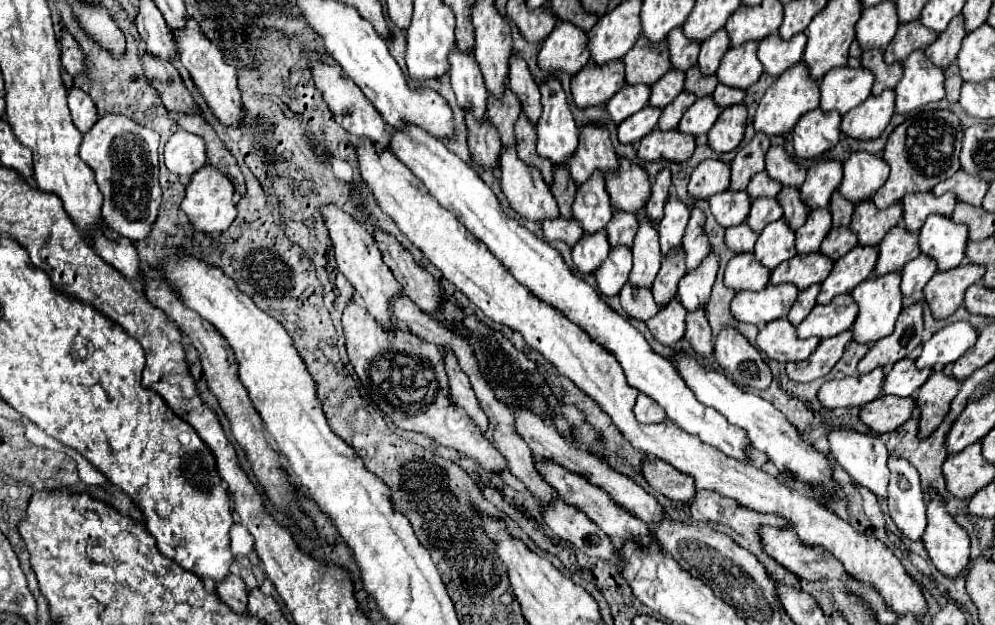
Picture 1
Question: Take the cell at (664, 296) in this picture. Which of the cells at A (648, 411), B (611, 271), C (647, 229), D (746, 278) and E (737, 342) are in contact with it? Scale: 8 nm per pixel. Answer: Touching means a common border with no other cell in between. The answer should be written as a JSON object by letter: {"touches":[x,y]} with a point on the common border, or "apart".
{"A":"apart","B":"apart","C":{"touches":[658,271]},"D":"apart","E":"apart"}

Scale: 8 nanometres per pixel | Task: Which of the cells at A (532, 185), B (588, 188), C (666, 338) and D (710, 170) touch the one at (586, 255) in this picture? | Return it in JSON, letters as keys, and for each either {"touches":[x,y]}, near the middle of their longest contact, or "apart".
{"A":"apart","B":{"touches":[594,232]},"C":"apart","D":"apart"}

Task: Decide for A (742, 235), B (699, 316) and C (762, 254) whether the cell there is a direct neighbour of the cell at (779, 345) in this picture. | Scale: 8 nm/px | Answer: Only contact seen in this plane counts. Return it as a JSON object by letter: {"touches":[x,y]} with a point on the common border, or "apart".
{"A":"apart","B":"apart","C":"apart"}

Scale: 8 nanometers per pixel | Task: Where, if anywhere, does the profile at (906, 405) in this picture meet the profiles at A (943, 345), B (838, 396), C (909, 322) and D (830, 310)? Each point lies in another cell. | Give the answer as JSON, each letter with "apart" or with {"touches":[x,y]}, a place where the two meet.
{"A":"apart","B":{"touches":[871,401]},"C":"apart","D":"apart"}

